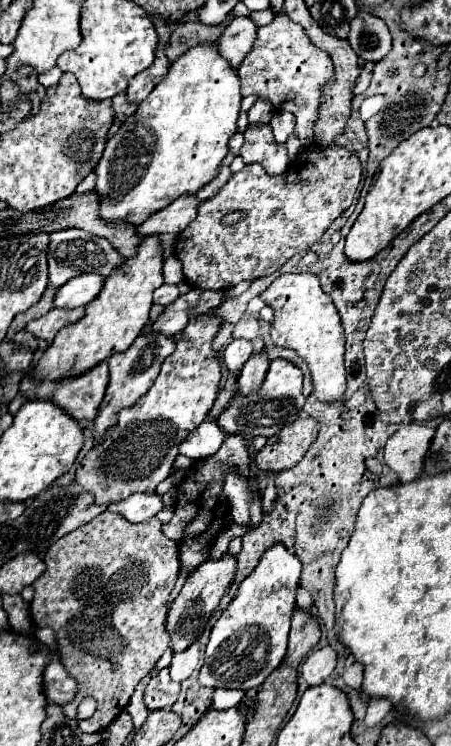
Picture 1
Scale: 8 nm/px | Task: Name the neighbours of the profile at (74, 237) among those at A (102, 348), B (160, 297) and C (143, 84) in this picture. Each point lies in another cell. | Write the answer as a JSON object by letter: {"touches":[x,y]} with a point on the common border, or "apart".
{"A":{"touches":[117,267]},"B":"apart","C":"apart"}

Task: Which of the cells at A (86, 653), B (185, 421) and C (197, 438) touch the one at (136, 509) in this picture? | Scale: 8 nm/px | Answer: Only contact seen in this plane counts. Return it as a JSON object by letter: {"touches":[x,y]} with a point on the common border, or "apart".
{"A":{"touches":[129,520]},"B":{"touches":[130,495]},"C":"apart"}

